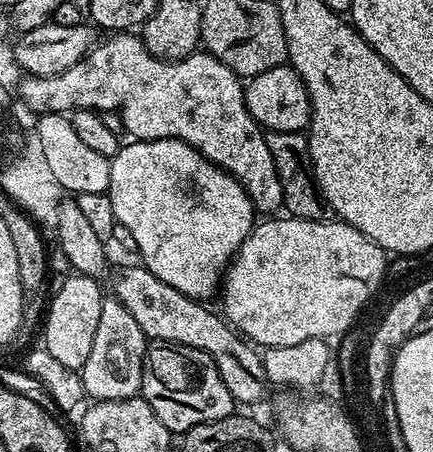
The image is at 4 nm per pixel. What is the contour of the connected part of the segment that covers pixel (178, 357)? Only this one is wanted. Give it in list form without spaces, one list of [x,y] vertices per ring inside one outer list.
[[[172,342],[148,345],[143,357],[141,396],[157,412],[157,420],[172,432],[192,430],[197,424],[227,418],[237,410],[235,398],[225,388],[215,361],[203,350],[175,346]]]

